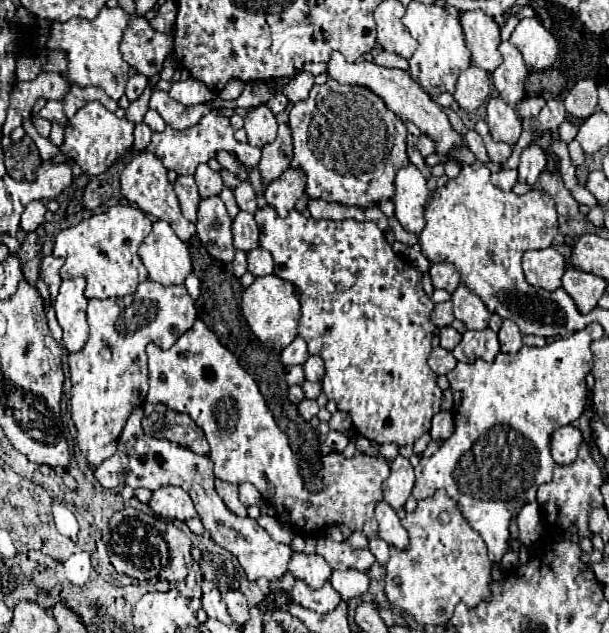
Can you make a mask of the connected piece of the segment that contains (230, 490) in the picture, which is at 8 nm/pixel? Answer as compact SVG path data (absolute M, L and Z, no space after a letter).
M216 479L216 491L218 491L218 495L222 497L222 501L226 503L226 507L230 511L234 511L238 517L246 517L248 515L246 513L246 505L242 505L240 499L238 499L238 487L236 485Z

